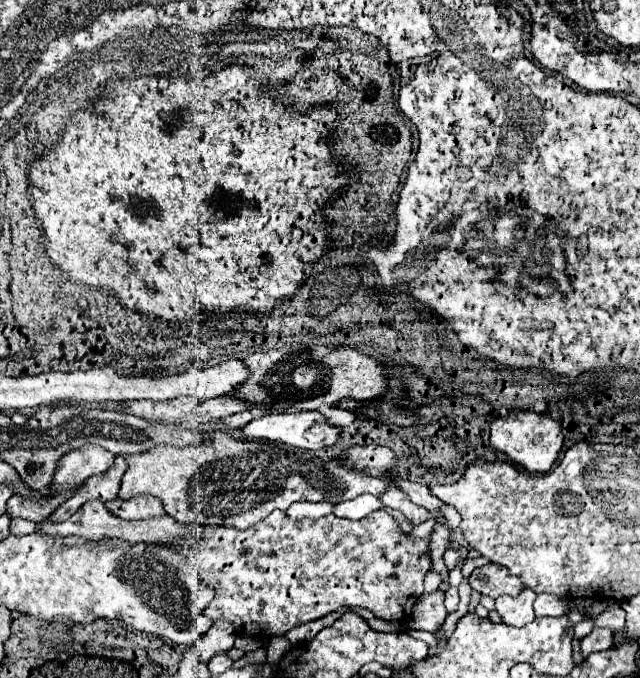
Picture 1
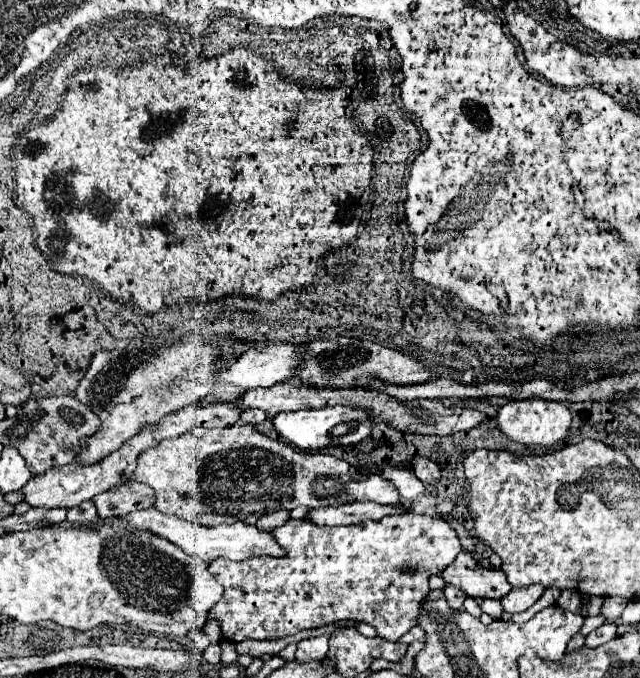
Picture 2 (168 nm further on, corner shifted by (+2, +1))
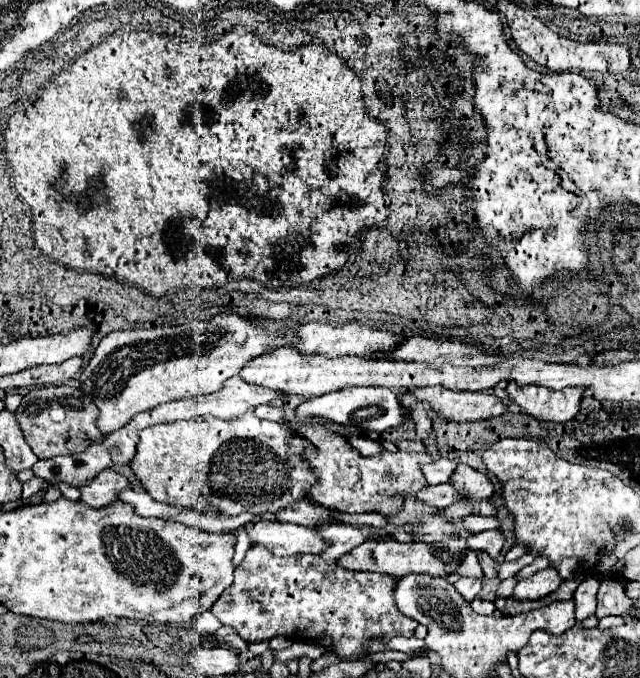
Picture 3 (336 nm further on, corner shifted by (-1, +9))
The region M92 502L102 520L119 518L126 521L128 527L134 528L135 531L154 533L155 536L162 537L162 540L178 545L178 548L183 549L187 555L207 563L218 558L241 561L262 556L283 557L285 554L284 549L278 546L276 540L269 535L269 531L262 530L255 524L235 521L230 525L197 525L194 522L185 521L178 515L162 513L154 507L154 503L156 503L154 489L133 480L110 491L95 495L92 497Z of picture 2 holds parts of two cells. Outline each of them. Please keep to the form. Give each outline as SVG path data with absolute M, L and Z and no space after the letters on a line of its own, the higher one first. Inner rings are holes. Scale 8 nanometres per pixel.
M130 480L120 487L92 497L102 520L119 518L140 509L154 507L156 494L148 485Z
M155 507L132 511L132 513L127 513L119 519L126 521L128 527L134 528L135 531L154 533L155 536L162 537L162 540L171 541L174 545L178 545L178 548L183 549L187 555L207 563L218 558L241 561L262 556L283 557L285 554L284 549L278 546L276 540L269 535L269 531L243 521L231 522L230 525L197 525L194 522L185 521L183 517L178 517L178 515L162 513Z

